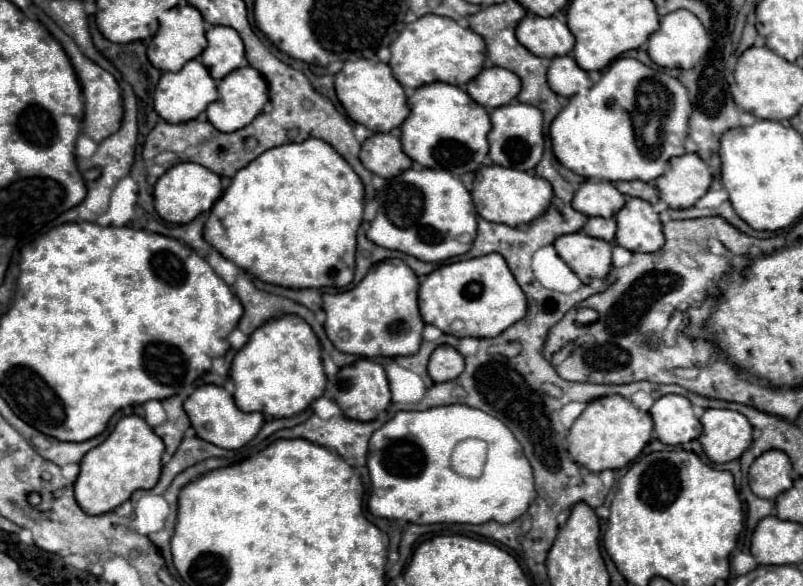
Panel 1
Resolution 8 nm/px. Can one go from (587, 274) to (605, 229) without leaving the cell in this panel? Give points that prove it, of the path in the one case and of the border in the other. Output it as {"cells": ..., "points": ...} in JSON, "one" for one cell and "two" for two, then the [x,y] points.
{"cells":"two","points":[[581,231],[583,234],[587,234],[587,236],[592,236],[593,238],[600,238],[601,240],[606,240],[607,242],[613,244]]}

